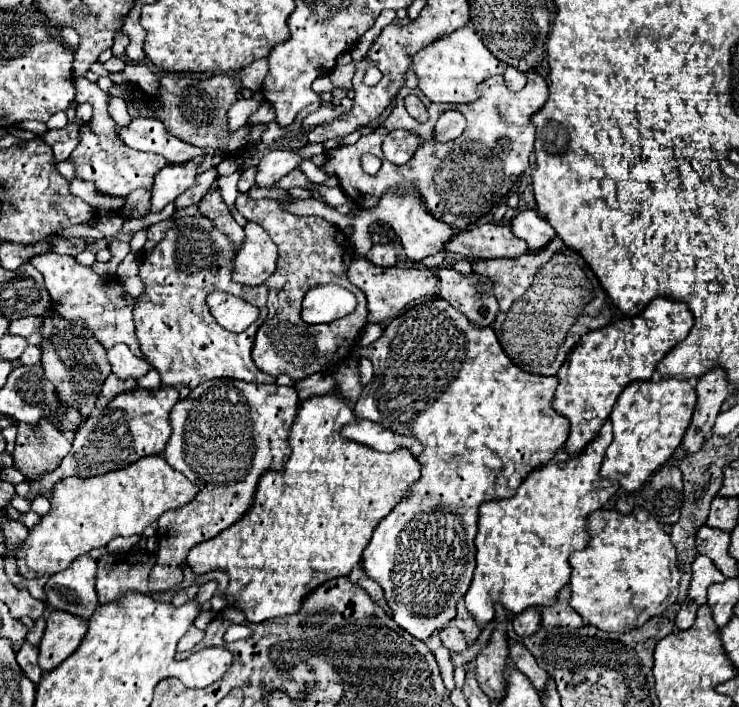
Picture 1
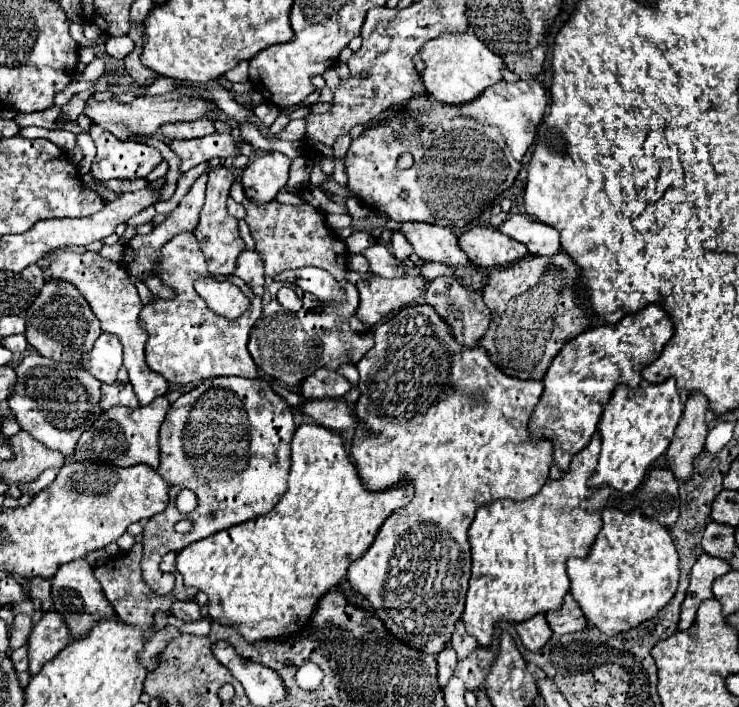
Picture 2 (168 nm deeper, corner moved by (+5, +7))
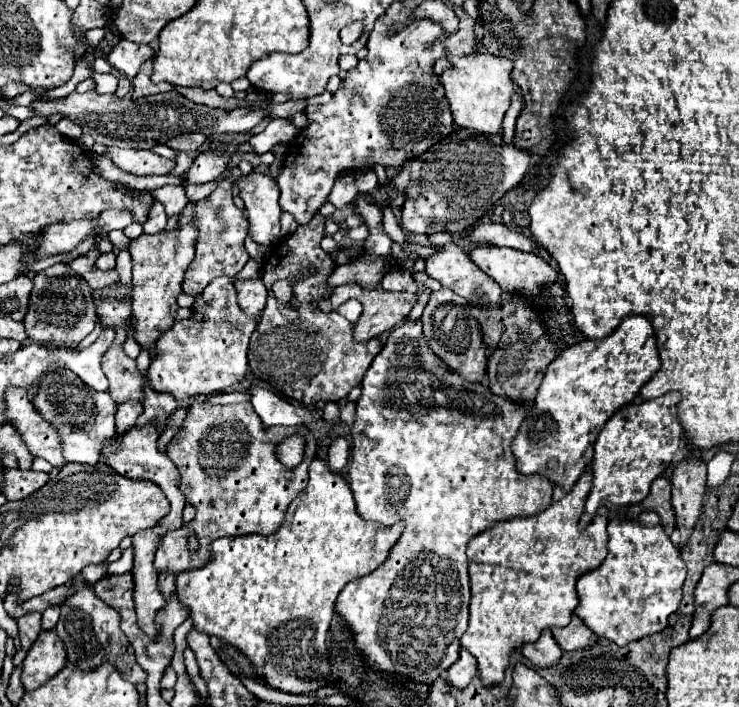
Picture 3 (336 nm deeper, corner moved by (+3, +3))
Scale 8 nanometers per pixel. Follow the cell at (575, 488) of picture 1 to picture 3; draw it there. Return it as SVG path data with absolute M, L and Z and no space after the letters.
M588 468L572 490L546 510L534 516L502 520L470 540L470 624L460 642L478 660L478 670L486 686L502 682L510 652L516 646L538 640L544 628L566 626L570 622L572 610L578 606L578 576L594 570L606 558L608 536L604 524L602 538L594 538L588 528L580 526L590 488L592 470Z

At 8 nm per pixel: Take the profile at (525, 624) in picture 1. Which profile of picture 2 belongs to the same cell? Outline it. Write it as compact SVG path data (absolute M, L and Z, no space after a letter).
M538 614L536 618L530 618L522 624L516 624L516 632L522 640L522 644L530 650L530 652L540 652L540 648L550 640L552 630L548 628L546 616Z

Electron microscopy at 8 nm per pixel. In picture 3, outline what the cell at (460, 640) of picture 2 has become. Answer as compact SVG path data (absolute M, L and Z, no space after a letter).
M462 648L462 650L460 650L460 658L450 666L446 680L448 680L448 684L452 684L454 688L464 688L464 686L470 684L472 676L476 674L476 670L478 670L478 668L476 668L474 656L472 656L466 648Z

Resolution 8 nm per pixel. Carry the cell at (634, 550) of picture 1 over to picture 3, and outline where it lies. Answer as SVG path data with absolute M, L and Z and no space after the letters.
M643 512L635 520L612 520L607 533L608 556L598 568L578 578L580 602L574 612L596 636L626 646L668 626L670 614L678 610L682 600L686 566L655 512Z

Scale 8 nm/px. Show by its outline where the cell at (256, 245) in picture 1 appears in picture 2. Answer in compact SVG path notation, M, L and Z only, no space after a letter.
M244 250L238 258L238 266L236 266L234 274L238 278L242 278L256 296L264 294L262 292L264 290L264 262L258 252Z

